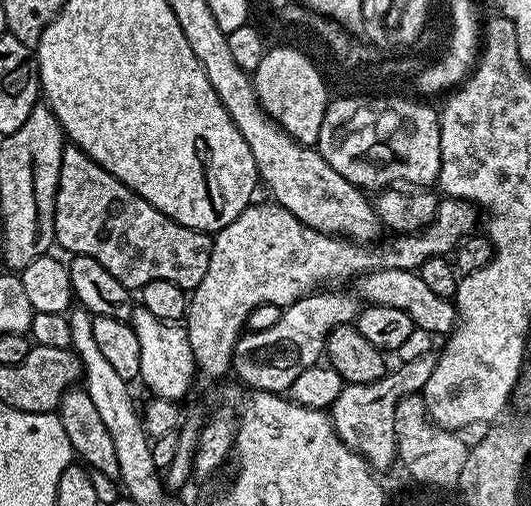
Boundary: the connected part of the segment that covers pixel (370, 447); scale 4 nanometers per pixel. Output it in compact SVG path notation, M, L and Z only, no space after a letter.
M423 351L415 357L403 360L403 365L395 373L394 370L387 372L385 377L376 382L343 384L336 403L328 410L330 421L344 444L365 459L371 469L381 471L390 464L395 464L398 455L396 407L402 397L425 390L432 371L436 371L438 358L437 352Z

